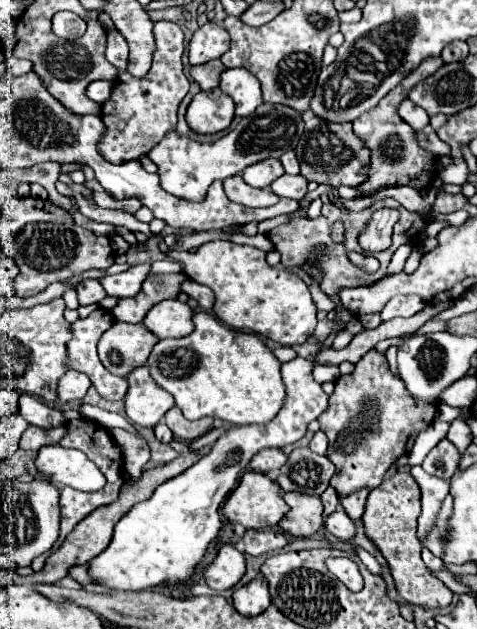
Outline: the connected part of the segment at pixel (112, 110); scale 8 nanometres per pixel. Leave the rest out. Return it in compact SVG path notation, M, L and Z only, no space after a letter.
M158 21L156 33L162 33L162 41L156 41L154 61L152 61L152 83L132 77L127 71L129 47L116 30L108 31L106 57L118 69L118 81L114 83L110 99L102 105L102 121L108 127L106 137L100 141L98 149L112 163L124 163L128 159L138 159L146 155L166 133L176 127L176 111L184 95L188 93L188 79L182 73L182 51L184 35L176 23Z

